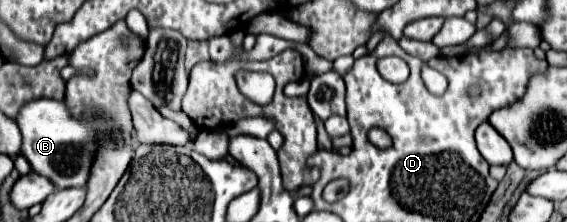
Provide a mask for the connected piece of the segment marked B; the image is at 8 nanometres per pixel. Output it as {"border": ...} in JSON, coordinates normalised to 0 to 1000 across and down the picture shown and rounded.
{"border":[[[85,441],[49,459],[32,523],[39,595],[35,694],[53,730],[56,775],[88,802],[99,856],[152,838],[162,712],[169,694],[173,541],[138,541],[120,505],[113,459]]]}

